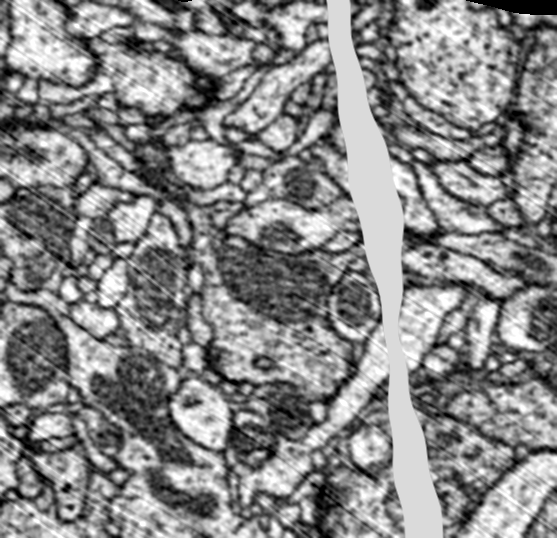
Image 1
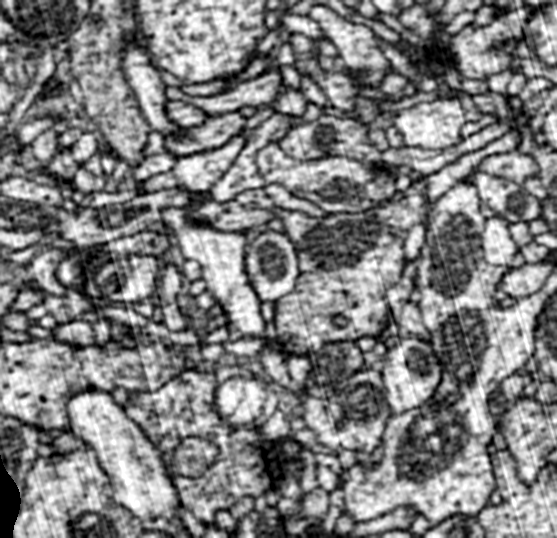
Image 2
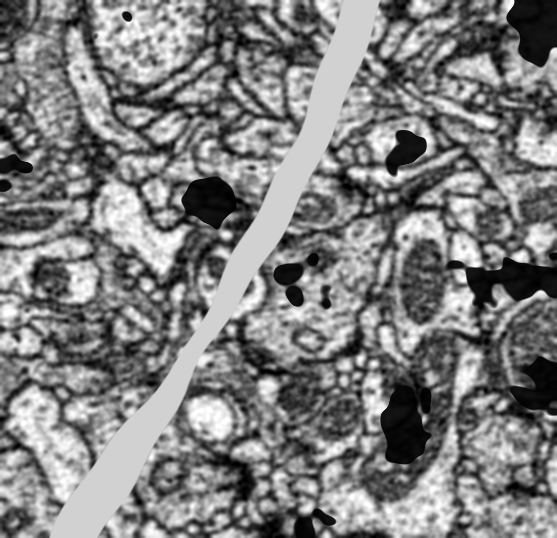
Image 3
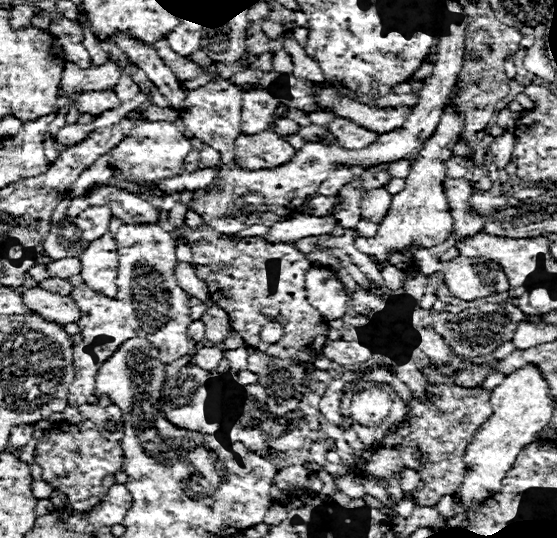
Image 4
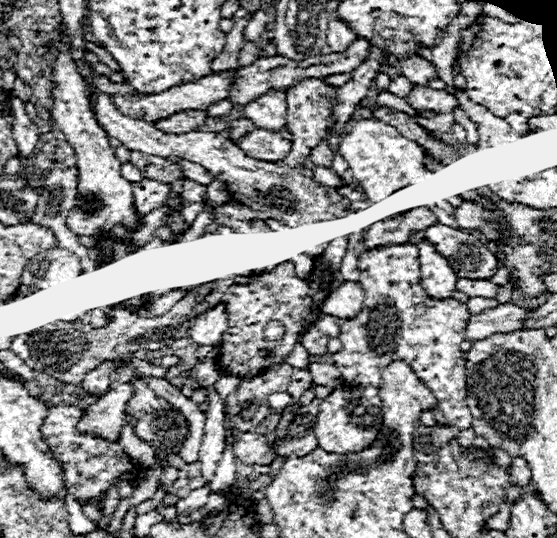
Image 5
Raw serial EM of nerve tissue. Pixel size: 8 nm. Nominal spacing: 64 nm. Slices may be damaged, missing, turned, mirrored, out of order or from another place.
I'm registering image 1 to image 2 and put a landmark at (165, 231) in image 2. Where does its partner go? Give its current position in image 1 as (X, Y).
(494, 278)

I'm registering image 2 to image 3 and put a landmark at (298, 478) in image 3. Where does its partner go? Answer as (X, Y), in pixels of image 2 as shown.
(325, 458)

